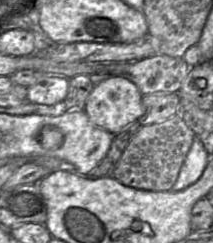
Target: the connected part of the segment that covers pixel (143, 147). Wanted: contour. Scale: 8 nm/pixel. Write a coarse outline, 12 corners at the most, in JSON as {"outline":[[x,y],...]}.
{"outline":[[178,114],[141,126],[111,176],[169,191],[195,133]]}

